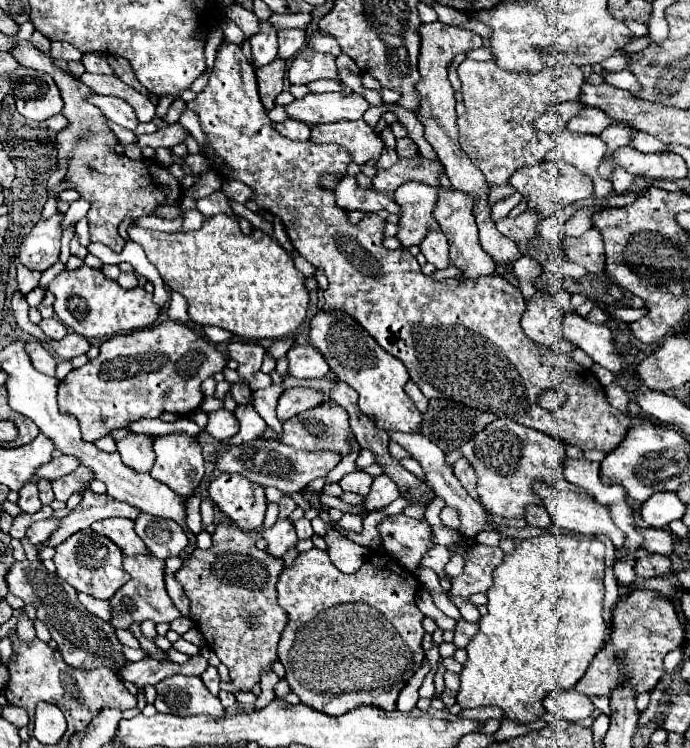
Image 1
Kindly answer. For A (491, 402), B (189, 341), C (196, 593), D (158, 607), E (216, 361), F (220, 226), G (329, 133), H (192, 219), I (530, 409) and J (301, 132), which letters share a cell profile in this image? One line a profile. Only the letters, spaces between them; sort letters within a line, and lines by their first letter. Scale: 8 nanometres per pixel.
A I
B E
C
D
F
G
H
J

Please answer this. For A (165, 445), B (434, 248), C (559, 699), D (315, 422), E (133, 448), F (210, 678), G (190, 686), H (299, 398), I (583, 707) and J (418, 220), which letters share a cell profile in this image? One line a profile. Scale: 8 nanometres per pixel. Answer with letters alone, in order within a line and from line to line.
A
B
C I
D
E
F
G
H
J

